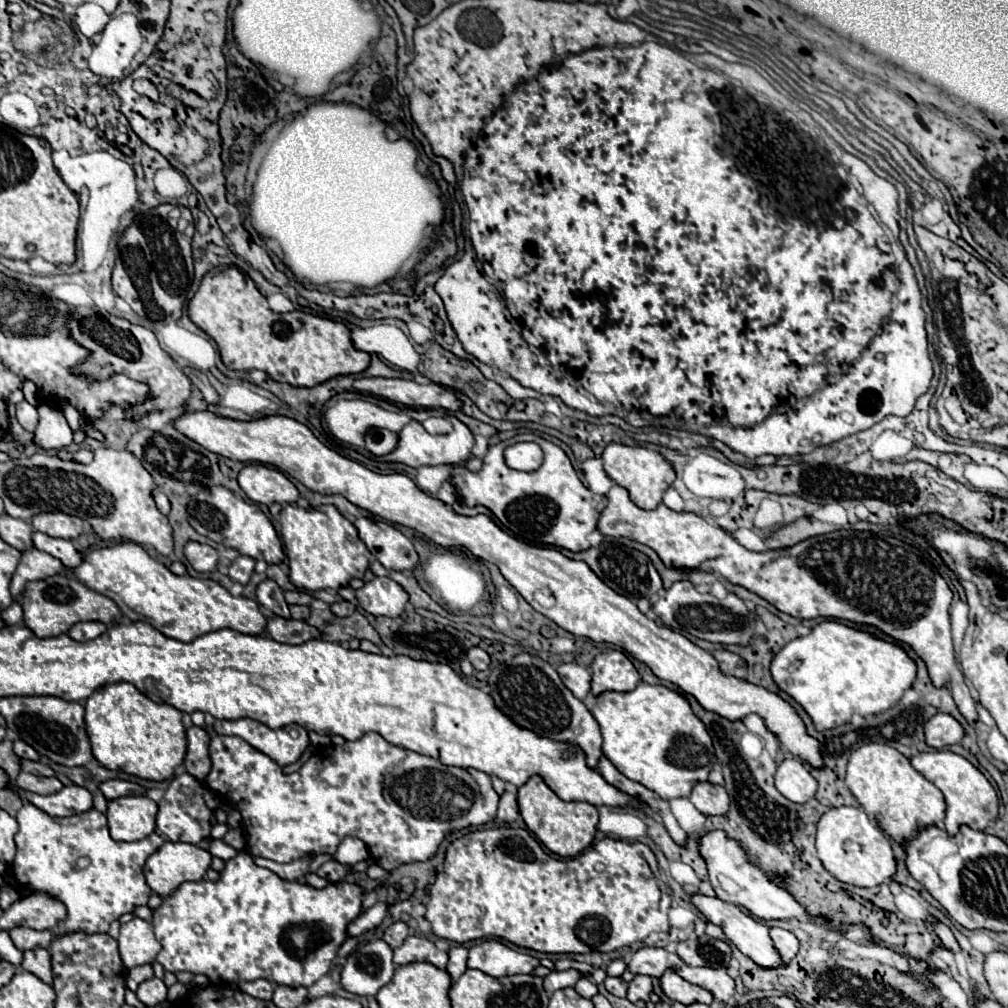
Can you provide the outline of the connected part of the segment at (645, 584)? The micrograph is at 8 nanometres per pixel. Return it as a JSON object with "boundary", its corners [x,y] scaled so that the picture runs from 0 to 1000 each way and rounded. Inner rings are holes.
{"boundary":[[[601,535],[597,537],[593,543],[587,543],[587,545],[581,545],[581,547],[575,547],[575,549],[567,549],[567,547],[558,547],[562,553],[565,555],[577,555],[583,559],[583,563],[605,582],[605,584],[611,584],[611,588],[623,592],[625,596],[633,596],[637,592],[645,594],[647,590],[651,592],[653,588],[659,586],[657,582],[657,572],[655,568],[651,566],[651,563],[647,561],[647,557],[643,555],[643,551],[639,551],[637,547],[631,547],[631,545],[625,545],[621,541],[615,541],[607,535]]]}

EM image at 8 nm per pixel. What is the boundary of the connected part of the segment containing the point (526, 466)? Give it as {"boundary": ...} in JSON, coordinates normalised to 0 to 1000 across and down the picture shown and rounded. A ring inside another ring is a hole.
{"boundary":[[[512,439],[500,447],[502,461],[516,467],[530,467],[538,459],[538,449],[532,439]]]}

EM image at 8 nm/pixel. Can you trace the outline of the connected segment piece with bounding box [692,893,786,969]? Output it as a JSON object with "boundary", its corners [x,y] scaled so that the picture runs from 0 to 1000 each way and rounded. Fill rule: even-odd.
{"boundary":[[[696,886],[692,888],[687,888],[687,896],[700,908],[702,914],[706,914],[708,918],[716,920],[718,928],[722,930],[722,934],[726,934],[740,949],[744,949],[752,959],[756,961],[774,961],[778,959],[780,955],[776,953],[776,947],[774,943],[770,941],[770,938],[766,936],[764,932],[764,926],[762,926],[762,920],[752,916],[750,912],[746,912],[744,908],[740,908],[732,898],[726,898],[726,896],[718,896],[714,892],[708,892],[708,890],[700,890]]]}

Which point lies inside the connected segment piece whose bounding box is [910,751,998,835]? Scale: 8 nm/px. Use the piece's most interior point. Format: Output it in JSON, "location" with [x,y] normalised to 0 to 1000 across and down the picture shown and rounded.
{"location":[963,794]}

